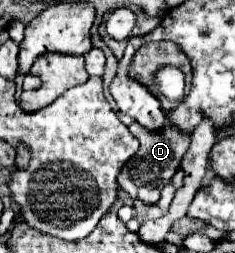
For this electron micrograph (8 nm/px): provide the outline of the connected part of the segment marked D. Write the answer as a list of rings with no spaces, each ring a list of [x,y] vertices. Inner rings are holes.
[[[138,123],[130,125],[130,133],[140,141],[140,149],[128,163],[124,163],[124,171],[120,171],[118,175],[118,185],[132,199],[154,205],[160,199],[162,187],[168,185],[172,175],[180,169],[182,157],[190,147],[190,135],[180,135],[180,131],[176,131],[176,127],[172,125],[164,127],[164,131],[144,131],[144,127],[140,127]]]

